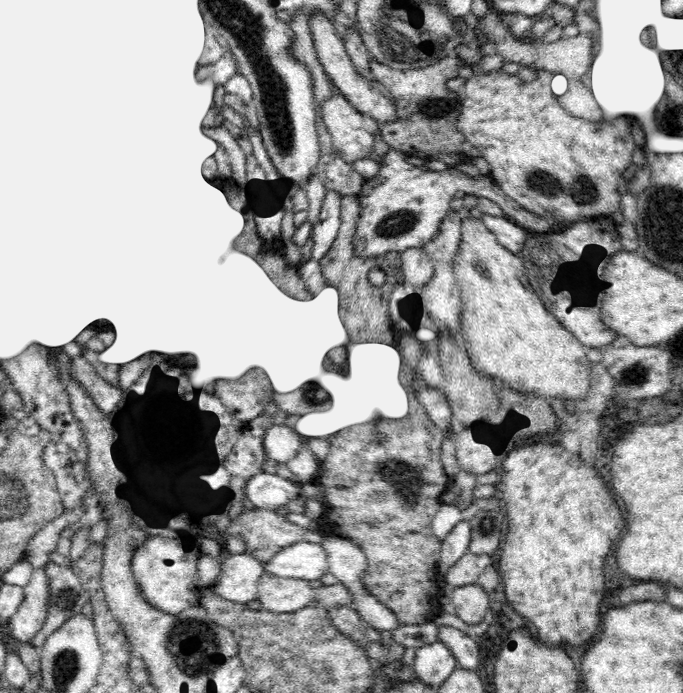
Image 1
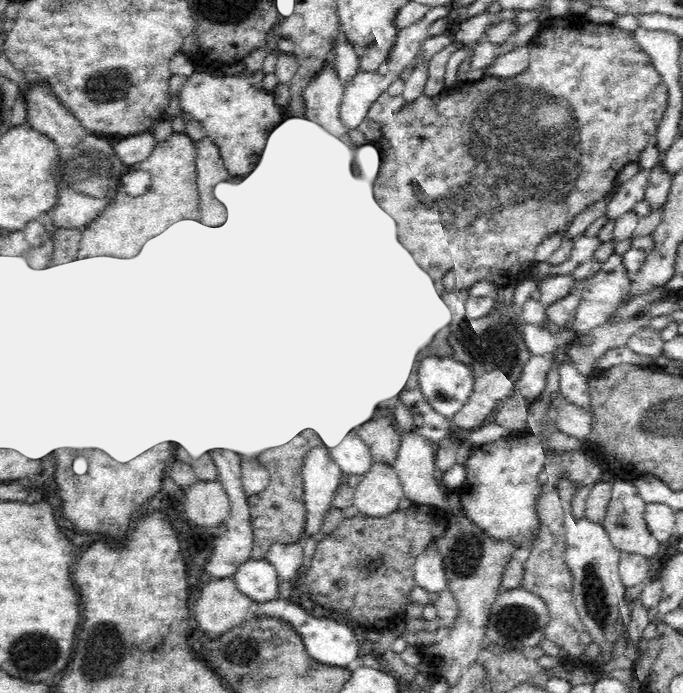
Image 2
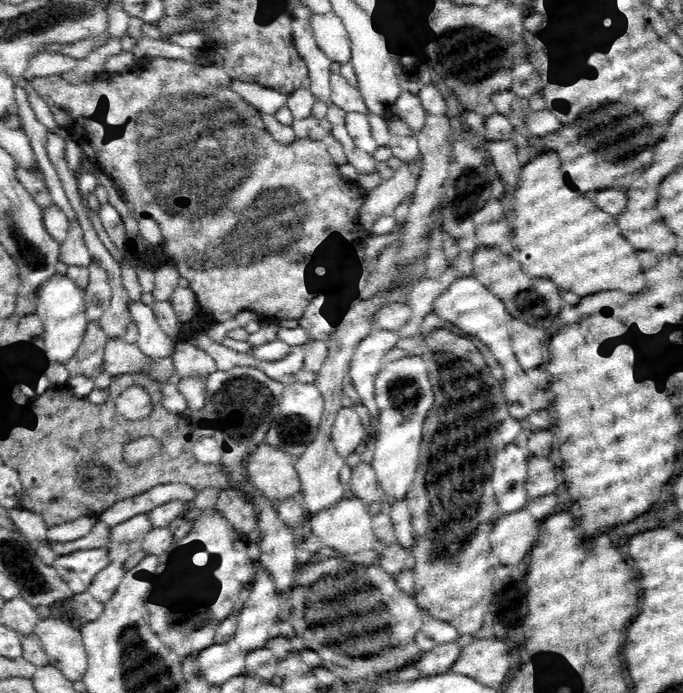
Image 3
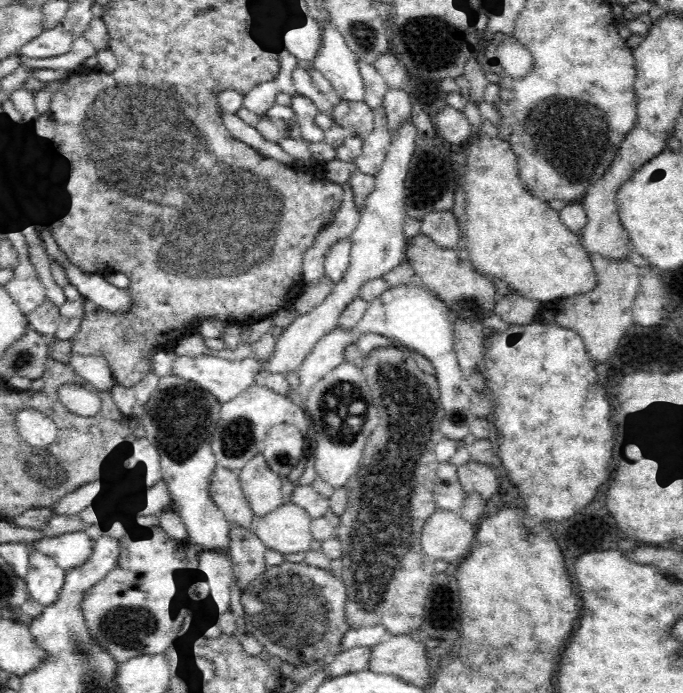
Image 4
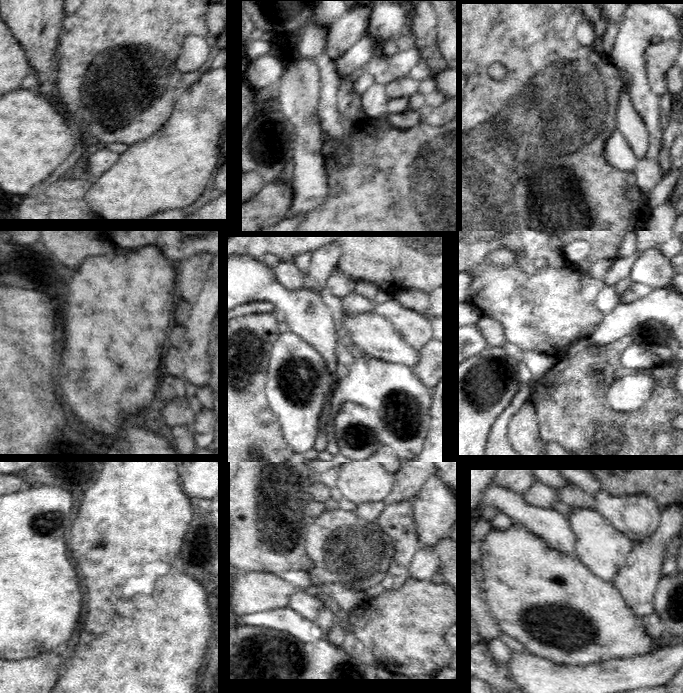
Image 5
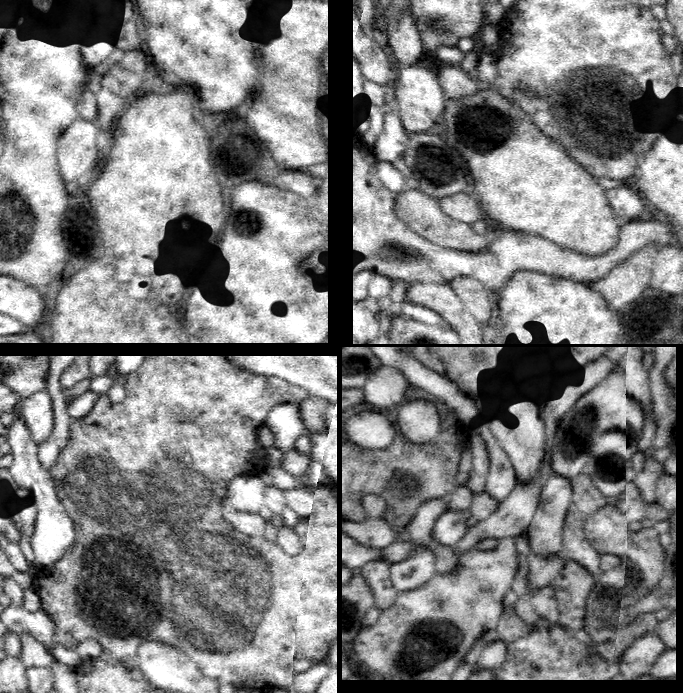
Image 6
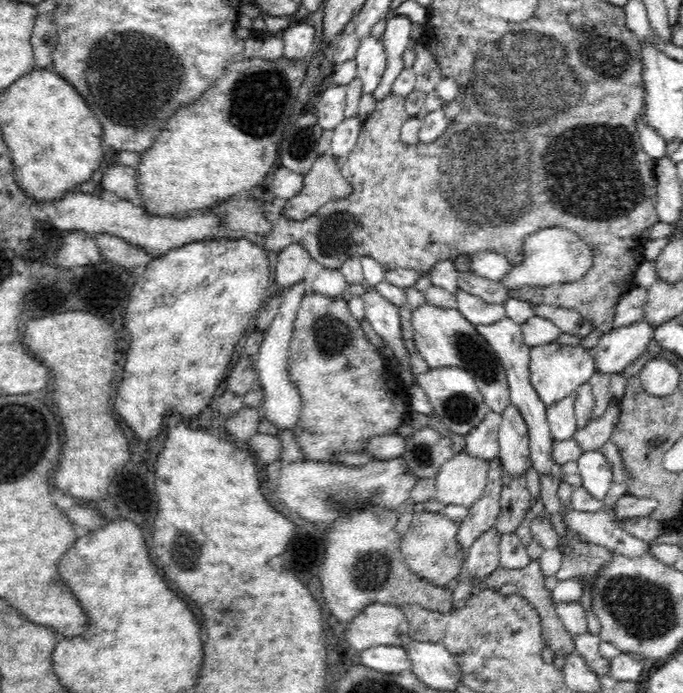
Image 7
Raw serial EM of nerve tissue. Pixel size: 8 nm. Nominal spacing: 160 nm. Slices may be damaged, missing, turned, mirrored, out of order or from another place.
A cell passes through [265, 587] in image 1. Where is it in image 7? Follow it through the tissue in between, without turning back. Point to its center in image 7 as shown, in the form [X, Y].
[463, 480]

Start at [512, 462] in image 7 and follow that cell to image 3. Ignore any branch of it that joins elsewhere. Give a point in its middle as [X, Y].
[218, 663]

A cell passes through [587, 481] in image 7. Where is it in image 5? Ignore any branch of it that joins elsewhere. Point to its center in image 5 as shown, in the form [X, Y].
[600, 546]

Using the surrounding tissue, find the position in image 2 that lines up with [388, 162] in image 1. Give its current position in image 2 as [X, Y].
[267, 74]

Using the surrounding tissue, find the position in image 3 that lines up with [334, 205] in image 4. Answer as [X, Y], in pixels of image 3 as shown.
[379, 211]

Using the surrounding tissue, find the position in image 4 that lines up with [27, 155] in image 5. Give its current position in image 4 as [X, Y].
[664, 217]

